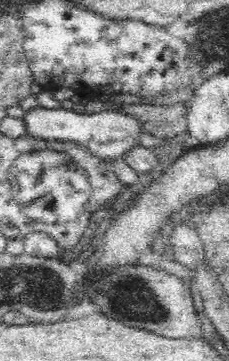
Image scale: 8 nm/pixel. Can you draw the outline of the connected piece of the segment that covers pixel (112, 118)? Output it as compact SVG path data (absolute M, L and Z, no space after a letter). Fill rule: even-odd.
M38 107L25 113L26 128L31 136L61 142L74 142L90 150L108 163L114 163L118 157L124 158L128 151L140 146L140 137L146 133L144 124L138 116L128 112L104 110L100 113L76 113L72 109L45 109Z

